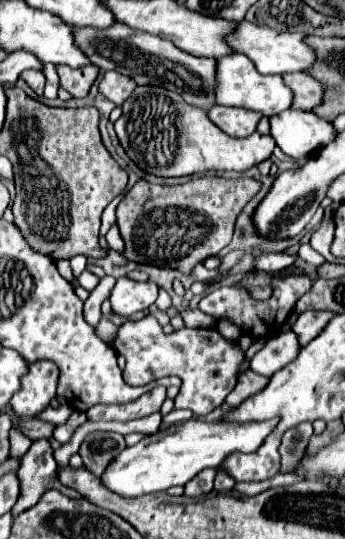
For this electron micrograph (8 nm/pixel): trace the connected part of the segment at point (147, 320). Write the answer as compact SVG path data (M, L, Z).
M149 314L139 322L127 322L119 328L117 338L113 342L113 350L127 360L127 368L123 370L123 378L131 386L144 386L153 380L164 377L164 374L175 374L183 380L181 392L175 398L175 408L189 408L191 412L199 412L199 416L213 412L217 406L225 402L225 396L233 390L239 368L245 360L245 352L239 348L237 342L225 340L217 328L181 328L173 334L165 334L159 322Z

